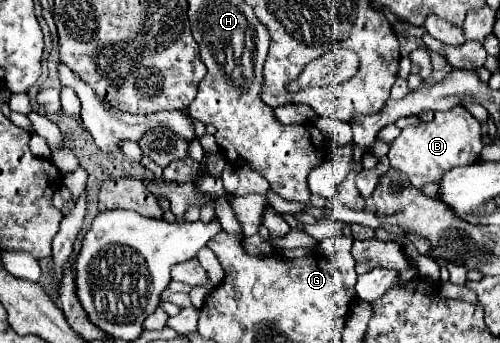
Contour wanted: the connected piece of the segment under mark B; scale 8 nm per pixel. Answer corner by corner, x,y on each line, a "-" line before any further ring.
455,106
447,112
435,112
433,122
421,122
419,126
407,126
401,130
401,134
391,142
387,156
391,166
405,172
415,188
423,188
429,182
439,182
449,168
477,162
481,148
483,140
479,120
463,106

